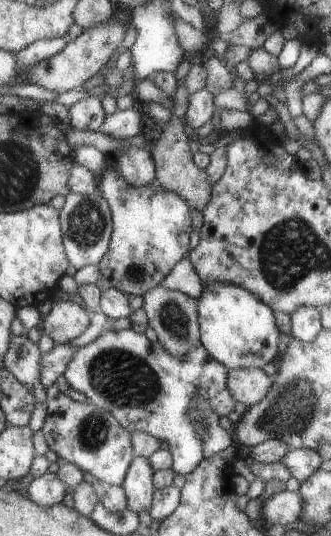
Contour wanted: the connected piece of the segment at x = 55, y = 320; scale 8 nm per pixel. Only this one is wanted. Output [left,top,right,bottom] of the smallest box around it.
[41,302,92,344]

